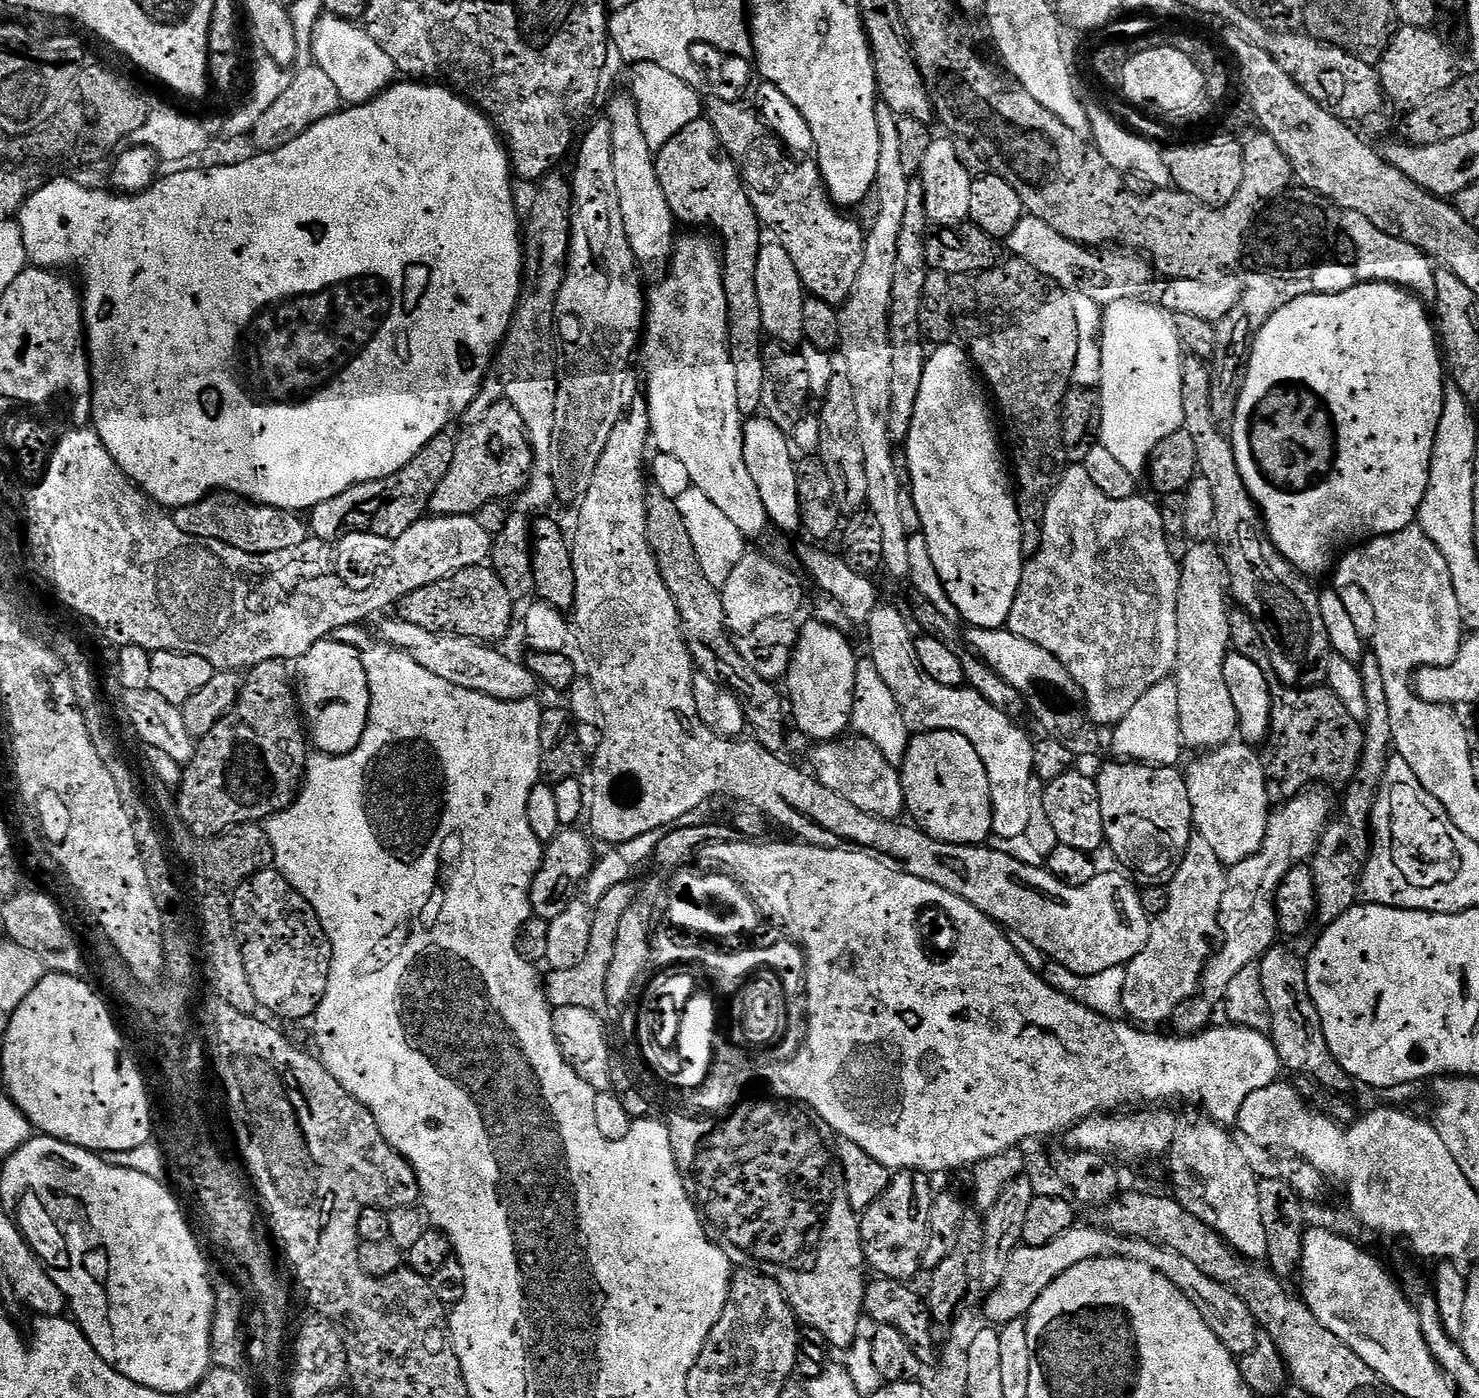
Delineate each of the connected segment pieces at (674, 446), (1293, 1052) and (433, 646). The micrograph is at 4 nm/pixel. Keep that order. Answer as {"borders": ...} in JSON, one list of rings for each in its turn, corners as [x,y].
{"borders":[[[[681,235],[674,245],[674,251],[670,261],[672,277],[664,280],[656,289],[649,291],[646,296],[646,323],[642,328],[642,356],[648,359],[648,417],[650,418],[650,440],[656,452],[671,454],[679,458],[690,474],[690,482],[694,488],[702,490],[718,510],[734,523],[740,533],[747,539],[760,538],[765,530],[769,529],[770,521],[766,514],[766,506],[762,506],[762,497],[758,495],[758,486],[754,486],[754,478],[750,478],[750,470],[746,470],[746,458],[742,458],[742,442],[744,441],[744,420],[738,410],[738,389],[734,383],[734,362],[728,349],[728,303],[726,302],[726,290],[724,289],[724,265],[722,252],[714,243],[713,237],[708,236],[684,236]]],[[[1273,946],[1262,958],[1264,974],[1264,993],[1270,1006],[1272,1027],[1270,1039],[1278,1054],[1281,1065],[1300,1076],[1309,1076],[1317,1080],[1329,1093],[1351,1093],[1354,1088],[1352,1077],[1338,1066],[1334,1054],[1330,1054],[1330,1046],[1326,1046],[1326,1034],[1322,1034],[1322,1026],[1318,1018],[1318,1010],[1310,998],[1308,985],[1308,969],[1302,956],[1291,952],[1288,948]]],[[[393,618],[380,624],[379,639],[389,644],[397,652],[408,652],[426,670],[454,682],[454,686],[469,688],[499,700],[530,700],[537,694],[538,679],[520,660],[511,660],[499,652],[499,647],[483,644],[480,640],[465,636],[447,636],[444,632],[422,630],[410,622]]]]}

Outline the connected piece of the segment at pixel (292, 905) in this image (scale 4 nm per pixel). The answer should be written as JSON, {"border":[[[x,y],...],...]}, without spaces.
{"border":[[[261,870],[255,872],[248,880],[242,884],[235,885],[234,891],[231,893],[232,913],[236,919],[236,934],[240,938],[240,949],[242,950],[242,958],[246,962],[246,974],[250,974],[250,984],[254,986],[254,992],[260,1002],[260,1007],[266,1013],[273,1012],[276,1016],[281,1016],[284,1020],[304,1020],[315,1017],[318,1006],[322,1002],[322,998],[326,994],[326,986],[330,978],[330,970],[332,969],[332,944],[328,941],[328,936],[324,933],[324,927],[318,915],[312,908],[311,902],[304,897],[303,891],[295,888],[279,870]]]}

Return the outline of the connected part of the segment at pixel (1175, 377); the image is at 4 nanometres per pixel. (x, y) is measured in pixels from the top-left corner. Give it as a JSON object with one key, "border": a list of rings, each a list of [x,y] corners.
{"border":[[[1147,299],[1123,300],[1110,302],[1104,308],[1104,325],[1100,335],[1102,346],[1102,378],[1100,379],[1100,438],[1099,444],[1110,450],[1110,455],[1119,464],[1130,470],[1137,478],[1145,475],[1148,456],[1166,438],[1184,426],[1182,418],[1182,370],[1184,360],[1174,330],[1172,316],[1160,307],[1159,303],[1147,304]]]}

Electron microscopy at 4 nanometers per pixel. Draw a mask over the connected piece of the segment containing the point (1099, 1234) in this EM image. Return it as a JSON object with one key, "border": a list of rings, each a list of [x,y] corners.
{"border":[[[1074,1226],[1066,1230],[1066,1234],[1058,1234],[1058,1238],[1054,1238],[1054,1242],[1046,1242],[1046,1246],[1021,1246],[1016,1249],[1010,1258],[1010,1266],[1006,1266],[1002,1282],[987,1293],[988,1301],[987,1296],[983,1301],[985,1304],[982,1306],[982,1313],[989,1325],[1003,1326],[1027,1317],[1042,1290],[1046,1290],[1050,1282],[1066,1274],[1066,1270],[1082,1262],[1100,1260],[1103,1256],[1121,1256],[1127,1260],[1142,1262],[1158,1270],[1158,1274],[1162,1274],[1170,1282],[1174,1282],[1174,1286],[1182,1290],[1182,1294],[1186,1294],[1190,1302],[1196,1304],[1206,1326],[1214,1330],[1218,1342],[1222,1342],[1222,1346],[1226,1346],[1226,1350],[1230,1350],[1233,1356],[1239,1358],[1254,1350],[1258,1335],[1256,1316],[1233,1288],[1227,1288],[1222,1282],[1214,1282],[1214,1278],[1202,1274],[1202,1270],[1198,1270],[1194,1262],[1182,1258],[1182,1254],[1172,1248],[1162,1248],[1159,1244],[1151,1244],[1149,1240],[1137,1240],[1134,1236],[1121,1236],[1118,1232],[1109,1232],[1103,1226],[1080,1227]]]}

